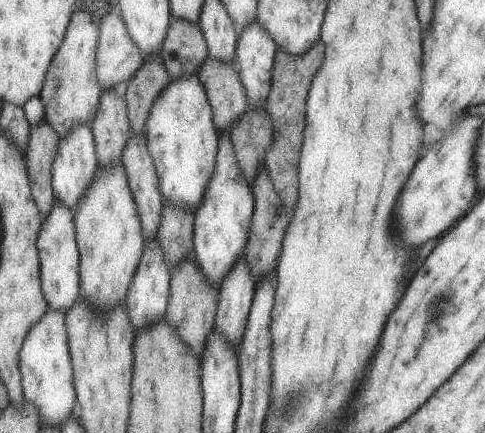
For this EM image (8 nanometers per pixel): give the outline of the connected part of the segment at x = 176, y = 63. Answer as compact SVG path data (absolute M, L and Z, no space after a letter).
M171 18L166 36L158 52L169 80L182 74L196 73L208 56L202 33L197 23Z

